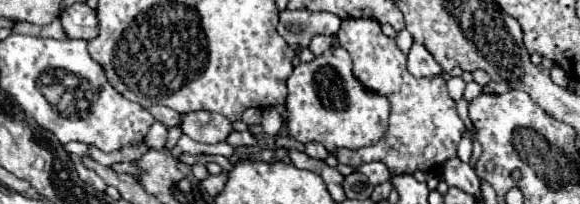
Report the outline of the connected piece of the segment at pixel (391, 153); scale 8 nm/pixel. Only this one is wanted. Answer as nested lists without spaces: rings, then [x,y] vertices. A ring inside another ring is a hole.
[[[347,18],[347,20],[343,20],[341,30],[337,32],[337,40],[351,54],[355,76],[365,86],[365,90],[385,96],[389,100],[389,104],[391,104],[387,134],[377,144],[371,144],[371,146],[365,146],[365,148],[357,148],[357,150],[337,148],[337,152],[333,152],[333,156],[337,158],[339,164],[361,166],[361,164],[379,160],[389,168],[389,172],[393,176],[397,176],[397,174],[413,174],[417,170],[429,172],[431,168],[441,166],[445,160],[457,156],[457,144],[461,142],[465,124],[457,116],[455,102],[449,98],[445,80],[441,76],[431,76],[431,78],[415,78],[415,76],[411,76],[409,70],[407,70],[407,54],[395,44],[395,38],[383,36],[377,20],[371,20],[371,18]]]

